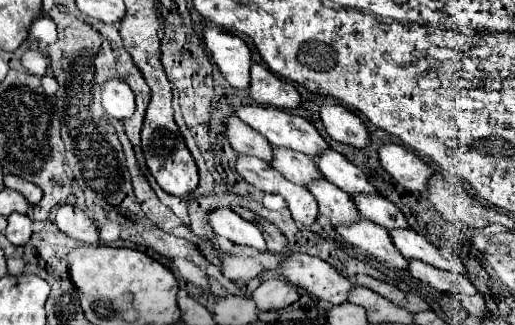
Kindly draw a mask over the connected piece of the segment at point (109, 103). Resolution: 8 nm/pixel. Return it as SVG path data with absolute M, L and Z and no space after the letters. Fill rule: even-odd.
M115 77L103 83L101 101L103 101L103 109L121 121L131 117L135 111L135 95L131 87L125 81L115 79Z

